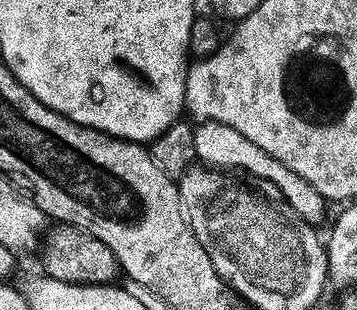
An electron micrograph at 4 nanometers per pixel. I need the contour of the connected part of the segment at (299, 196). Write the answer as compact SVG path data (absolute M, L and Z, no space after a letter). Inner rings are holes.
M198 123L194 127L194 140L196 141L196 156L205 166L211 169L235 167L238 171L247 171L248 174L255 175L256 178L263 179L264 182L271 183L274 187L279 187L283 195L281 198L286 206L295 211L305 223L318 225L318 222L325 217L327 200L323 199L320 193L316 193L314 186L304 181L304 177L292 173L288 165L276 161L276 157L264 153L260 145L248 141L244 133L236 133L236 129L219 123Z

